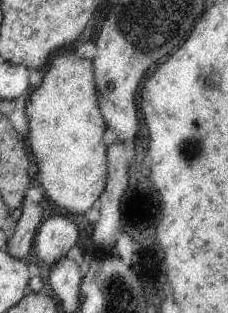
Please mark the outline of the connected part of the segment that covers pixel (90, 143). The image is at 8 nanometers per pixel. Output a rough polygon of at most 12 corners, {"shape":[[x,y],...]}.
{"shape":[[54,54],[26,105],[36,180],[55,212],[105,192],[93,62]]}

